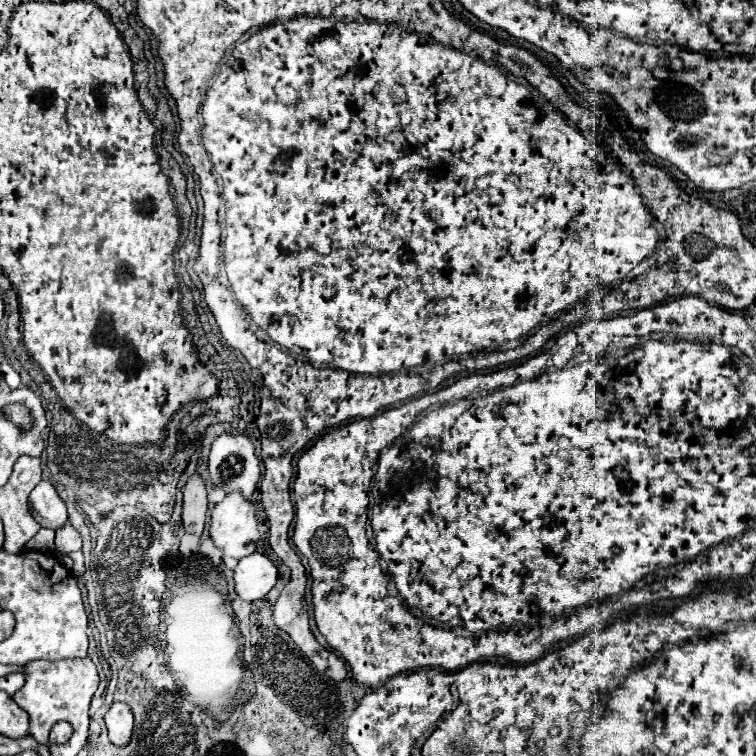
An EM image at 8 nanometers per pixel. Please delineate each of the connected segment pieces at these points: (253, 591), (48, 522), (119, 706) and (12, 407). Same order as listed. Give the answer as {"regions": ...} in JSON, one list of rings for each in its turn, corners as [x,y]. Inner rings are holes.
{"regions":[[[[253,552],[239,560],[239,564],[233,570],[235,590],[243,600],[259,600],[263,598],[277,582],[277,568],[275,564],[259,554]]],[[[41,480],[31,496],[29,496],[29,506],[33,518],[43,526],[57,530],[67,522],[67,508],[65,502],[59,498],[55,486],[49,480]]],[[[115,702],[105,714],[105,724],[109,728],[109,738],[117,746],[125,746],[131,740],[133,732],[133,712],[129,704]]],[[[9,404],[3,408],[3,416],[17,424],[17,428],[21,430],[29,430],[33,426],[33,416],[29,412],[29,408],[25,408],[25,404]]]]}

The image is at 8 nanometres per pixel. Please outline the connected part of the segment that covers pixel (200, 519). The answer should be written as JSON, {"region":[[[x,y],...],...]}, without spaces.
{"region":[[[193,474],[183,486],[183,524],[187,532],[201,534],[207,514],[207,488],[201,474]]]}

